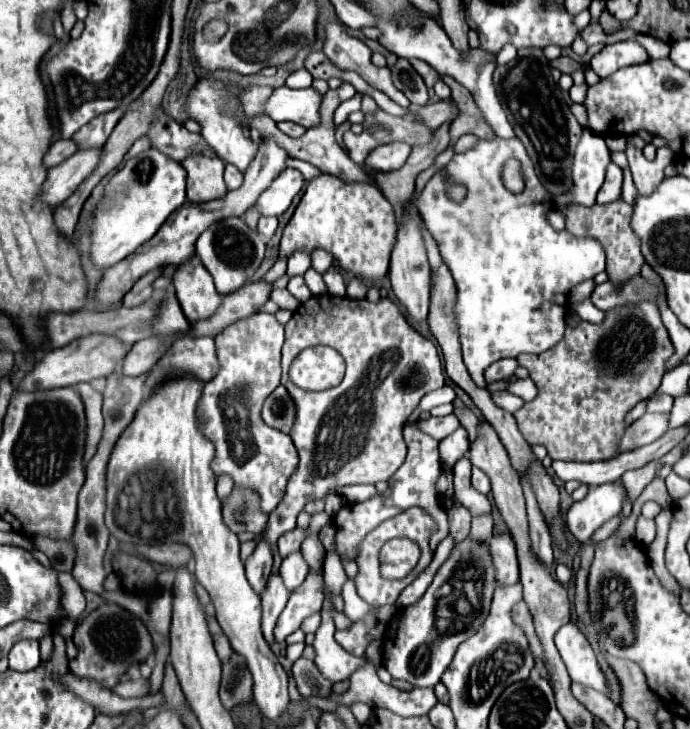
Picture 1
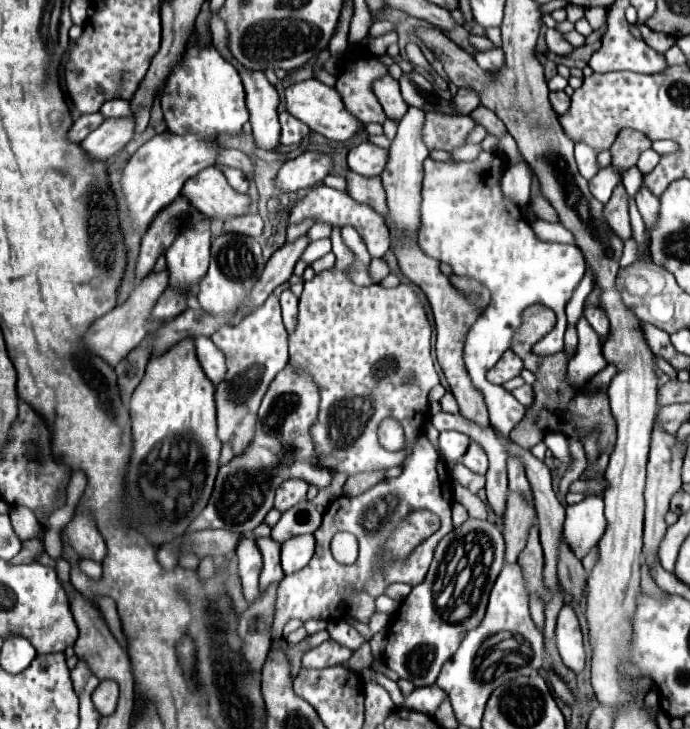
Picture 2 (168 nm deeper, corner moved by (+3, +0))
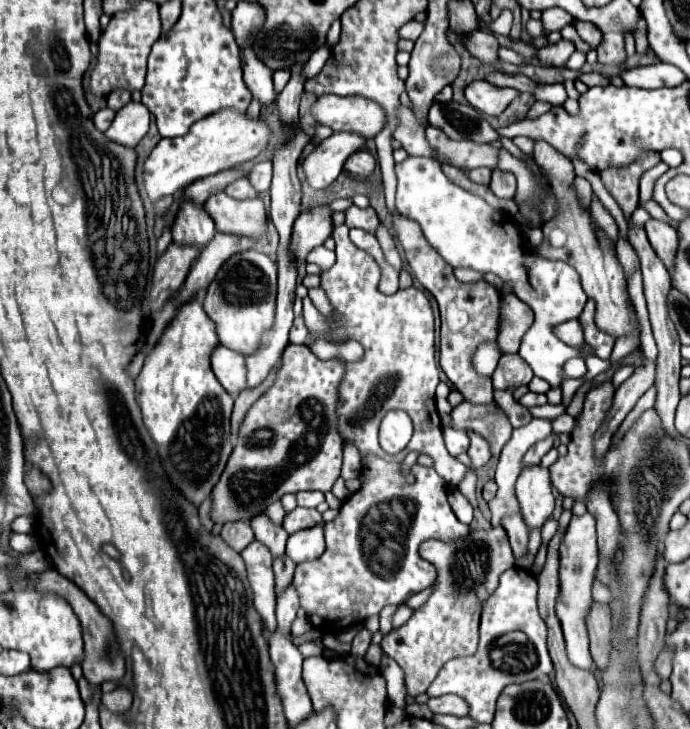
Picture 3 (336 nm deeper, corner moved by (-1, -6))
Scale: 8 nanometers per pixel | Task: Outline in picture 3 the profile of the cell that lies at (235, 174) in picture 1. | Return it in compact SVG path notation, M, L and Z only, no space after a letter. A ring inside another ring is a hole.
M239 178L239 180L231 182L231 184L225 188L225 192L227 192L231 198L237 198L237 200L247 200L247 198L255 198L255 196L257 196L255 188L249 184L247 178Z

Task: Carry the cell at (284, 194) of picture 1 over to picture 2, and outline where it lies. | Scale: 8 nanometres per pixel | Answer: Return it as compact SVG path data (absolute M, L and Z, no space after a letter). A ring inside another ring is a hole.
M305 150L297 158L285 162L277 174L275 186L279 192L297 192L301 188L313 188L323 182L331 172L333 158L317 150Z

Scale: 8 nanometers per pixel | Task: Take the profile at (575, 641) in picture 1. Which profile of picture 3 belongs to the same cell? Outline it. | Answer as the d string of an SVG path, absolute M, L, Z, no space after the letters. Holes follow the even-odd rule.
M585 512L583 516L573 516L567 532L561 540L561 600L557 602L557 616L561 620L561 628L565 634L567 644L567 658L573 666L589 670L593 660L589 654L589 640L587 640L587 628L585 628L585 612L589 610L591 600L591 584L597 570L597 534L595 534L595 518Z

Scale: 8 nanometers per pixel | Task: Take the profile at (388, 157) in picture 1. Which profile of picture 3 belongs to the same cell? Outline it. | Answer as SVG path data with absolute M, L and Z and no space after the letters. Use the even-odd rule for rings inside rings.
M357 150L357 152L351 154L349 160L345 162L345 170L349 170L353 176L367 178L367 176L371 176L373 170L375 170L375 158L373 158L367 150Z

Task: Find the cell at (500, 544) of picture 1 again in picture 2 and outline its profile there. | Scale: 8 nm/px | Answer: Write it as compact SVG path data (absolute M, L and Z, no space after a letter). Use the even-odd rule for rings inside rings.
M509 492L507 510L503 516L503 536L505 536L505 544L507 544L505 556L507 556L509 564L517 562L519 552L525 548L529 528L537 520L535 514L537 514L535 506L529 506L529 502L525 502L525 498L521 498L521 494Z

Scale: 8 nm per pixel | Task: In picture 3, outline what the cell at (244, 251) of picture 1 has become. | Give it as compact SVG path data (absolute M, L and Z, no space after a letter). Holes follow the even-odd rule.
M257 250L233 254L217 272L207 288L203 308L217 326L219 342L235 352L249 354L257 350L259 338L273 326L273 308L277 296L277 266Z

